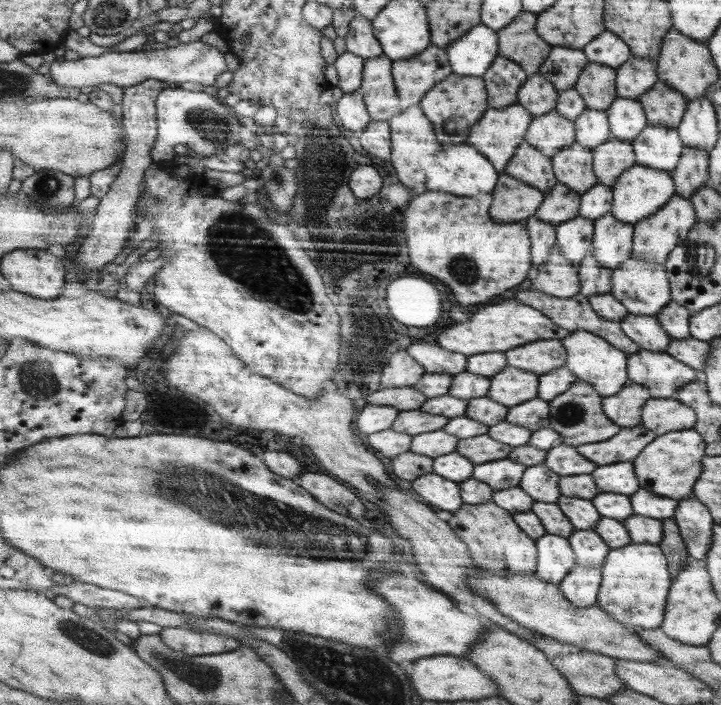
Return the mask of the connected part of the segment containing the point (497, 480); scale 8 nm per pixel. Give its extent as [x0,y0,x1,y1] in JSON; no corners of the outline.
[473,460,526,491]

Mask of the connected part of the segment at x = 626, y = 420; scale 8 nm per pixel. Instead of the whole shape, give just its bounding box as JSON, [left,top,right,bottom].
[602,384,652,428]

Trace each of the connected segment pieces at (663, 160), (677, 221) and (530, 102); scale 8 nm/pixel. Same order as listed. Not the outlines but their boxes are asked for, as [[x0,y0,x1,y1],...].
[[631,126,685,172],[633,195,697,265],[517,73,559,118]]

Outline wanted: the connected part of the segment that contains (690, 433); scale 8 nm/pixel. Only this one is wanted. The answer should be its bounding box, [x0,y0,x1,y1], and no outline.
[634,430,704,500]

